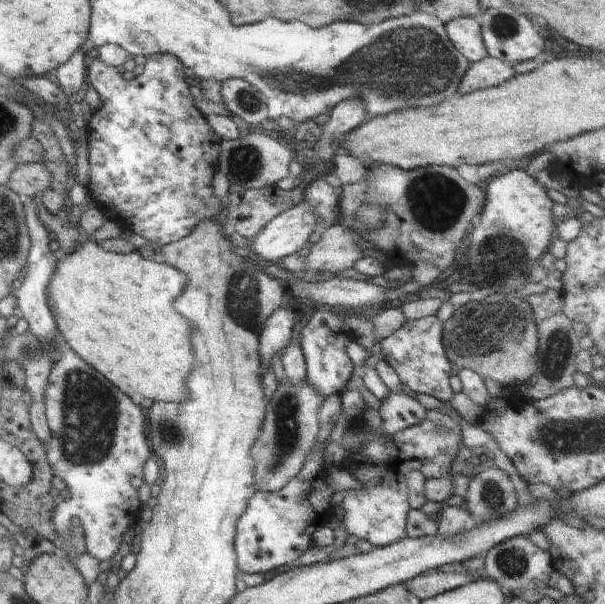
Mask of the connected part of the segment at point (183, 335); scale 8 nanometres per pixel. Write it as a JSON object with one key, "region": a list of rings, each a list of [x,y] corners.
{"region":[[[84,240],[74,252],[58,256],[46,286],[46,300],[62,342],[124,394],[137,401],[184,402],[184,382],[194,368],[190,344],[192,324],[172,308],[184,284],[186,276],[173,266],[144,258],[137,251],[114,253],[104,245],[100,248],[97,241]]]}

